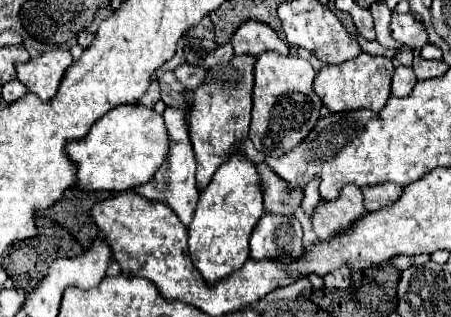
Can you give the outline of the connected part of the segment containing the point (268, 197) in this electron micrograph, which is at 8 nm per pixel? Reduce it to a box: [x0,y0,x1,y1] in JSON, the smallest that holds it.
[255,163,303,217]

